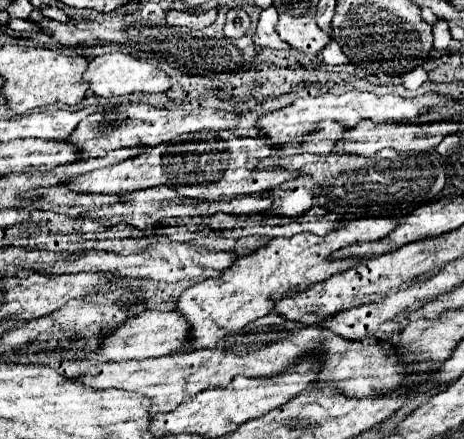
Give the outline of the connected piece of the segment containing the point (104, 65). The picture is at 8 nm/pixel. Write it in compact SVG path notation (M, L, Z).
M106 53L90 61L84 79L90 83L90 91L100 97L116 97L128 93L162 93L170 89L170 77L156 65L136 59L126 53Z

